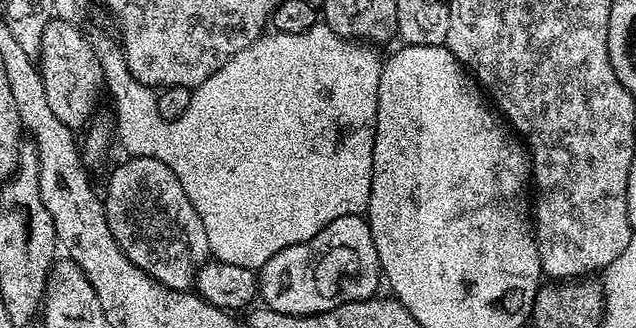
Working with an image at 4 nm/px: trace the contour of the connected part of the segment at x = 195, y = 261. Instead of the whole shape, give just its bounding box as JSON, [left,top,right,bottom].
[104,155,211,291]

